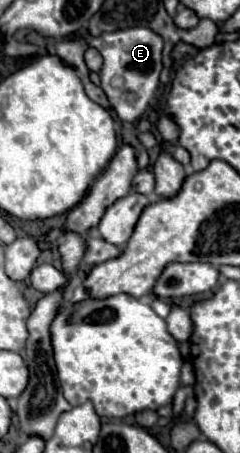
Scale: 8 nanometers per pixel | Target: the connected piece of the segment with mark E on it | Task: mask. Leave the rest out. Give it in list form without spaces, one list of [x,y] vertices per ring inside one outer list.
[[[133,26],[91,38],[91,46],[97,48],[103,56],[103,68],[99,72],[101,88],[107,94],[113,110],[123,122],[135,122],[147,110],[159,88],[159,76],[163,70],[163,38],[151,28]]]

